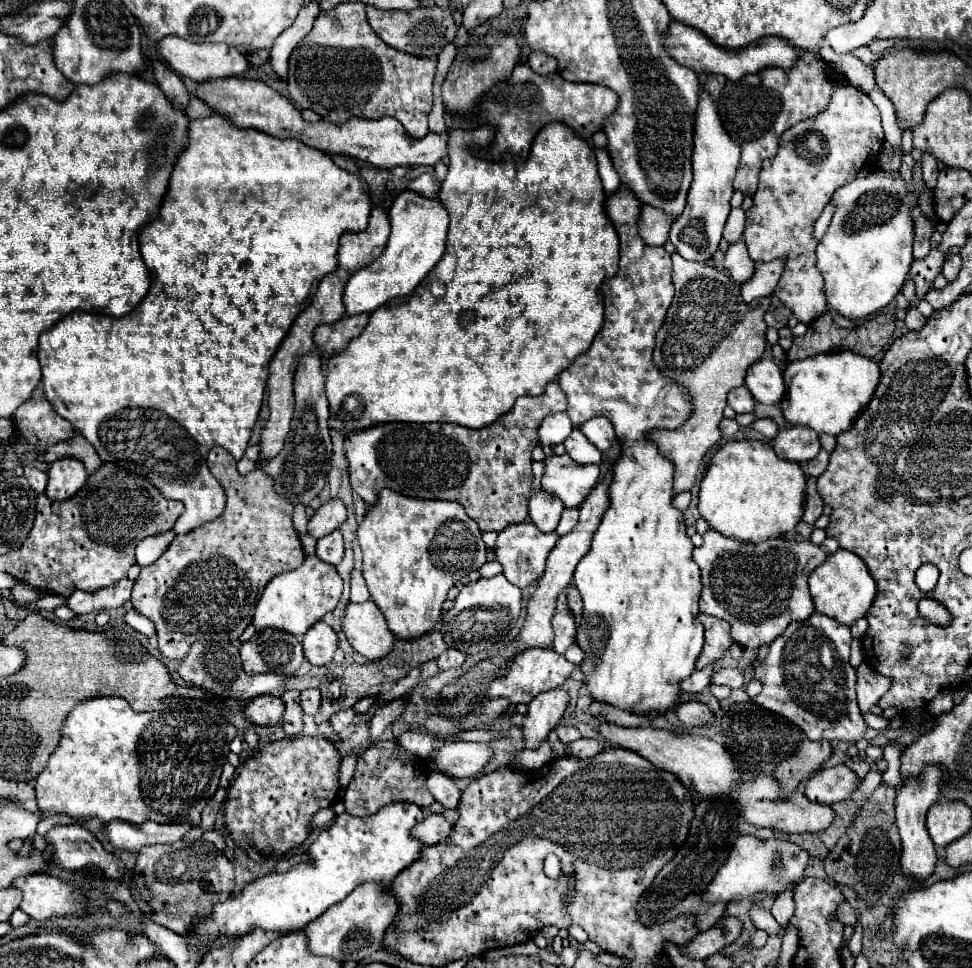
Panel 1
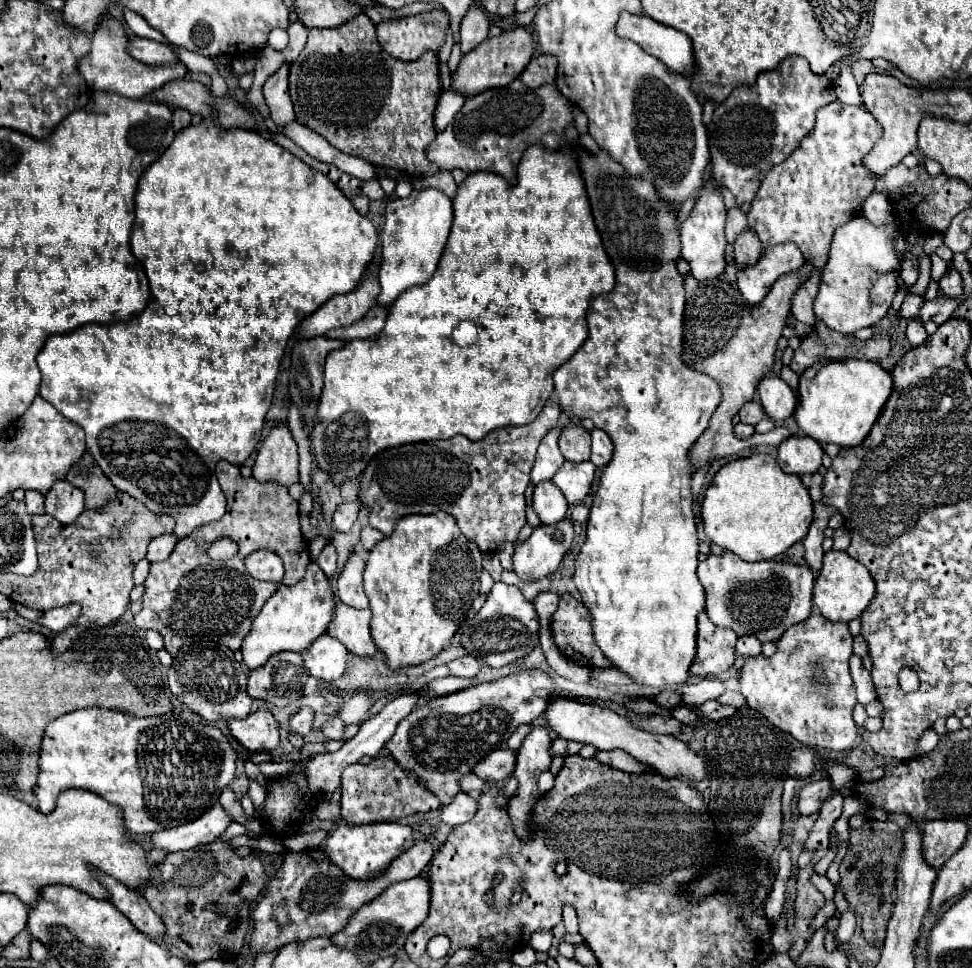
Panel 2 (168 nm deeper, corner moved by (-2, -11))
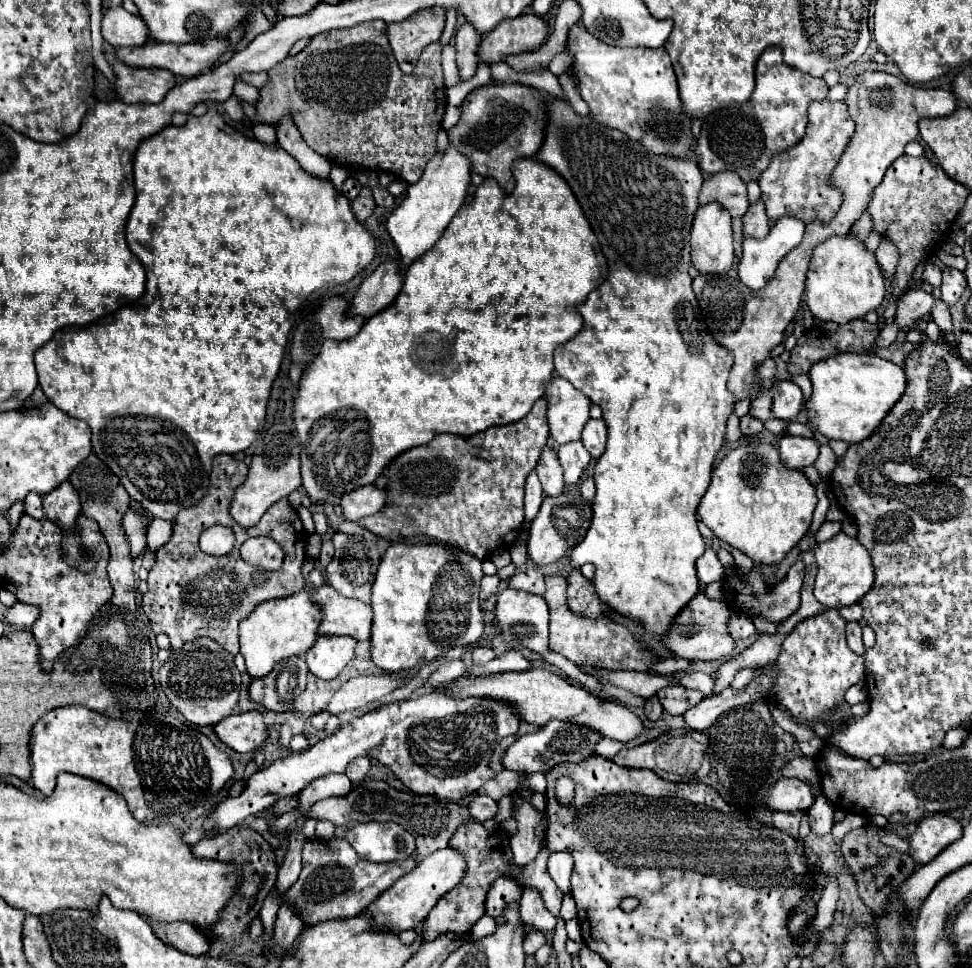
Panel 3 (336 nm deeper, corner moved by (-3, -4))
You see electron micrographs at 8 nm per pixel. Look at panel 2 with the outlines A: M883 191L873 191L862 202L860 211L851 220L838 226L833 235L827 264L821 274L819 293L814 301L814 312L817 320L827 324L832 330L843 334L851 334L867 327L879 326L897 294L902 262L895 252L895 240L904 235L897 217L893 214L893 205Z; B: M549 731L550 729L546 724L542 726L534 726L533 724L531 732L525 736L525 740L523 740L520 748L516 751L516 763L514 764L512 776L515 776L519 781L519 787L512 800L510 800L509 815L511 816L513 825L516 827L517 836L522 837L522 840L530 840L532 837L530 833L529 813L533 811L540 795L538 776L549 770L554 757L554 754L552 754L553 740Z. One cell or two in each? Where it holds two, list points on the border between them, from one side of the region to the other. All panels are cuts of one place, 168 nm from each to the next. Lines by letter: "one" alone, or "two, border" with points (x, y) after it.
A: two, border (859, 213), (876, 224), (888, 221), (893, 214)
B: one

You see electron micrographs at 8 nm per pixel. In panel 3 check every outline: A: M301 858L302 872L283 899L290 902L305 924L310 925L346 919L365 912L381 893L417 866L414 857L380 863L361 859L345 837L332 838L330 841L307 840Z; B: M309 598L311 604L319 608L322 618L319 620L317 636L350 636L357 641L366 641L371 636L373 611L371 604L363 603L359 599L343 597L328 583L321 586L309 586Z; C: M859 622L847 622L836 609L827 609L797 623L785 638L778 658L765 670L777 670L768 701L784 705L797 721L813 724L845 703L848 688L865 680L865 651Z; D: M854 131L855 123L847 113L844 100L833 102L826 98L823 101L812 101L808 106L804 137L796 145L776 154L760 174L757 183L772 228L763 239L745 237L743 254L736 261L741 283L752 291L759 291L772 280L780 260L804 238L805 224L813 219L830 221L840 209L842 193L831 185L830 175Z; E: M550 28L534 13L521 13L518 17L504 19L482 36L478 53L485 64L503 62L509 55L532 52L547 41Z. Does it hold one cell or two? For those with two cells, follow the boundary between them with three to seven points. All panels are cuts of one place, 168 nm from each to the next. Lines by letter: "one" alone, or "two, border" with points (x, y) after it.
A: one
B: one
C: two, border (847, 622), (844, 630), (846, 644), (851, 650), (862, 656)
D: two, border (772, 223), (783, 214), (790, 214), (799, 218), (804, 224)
E: one

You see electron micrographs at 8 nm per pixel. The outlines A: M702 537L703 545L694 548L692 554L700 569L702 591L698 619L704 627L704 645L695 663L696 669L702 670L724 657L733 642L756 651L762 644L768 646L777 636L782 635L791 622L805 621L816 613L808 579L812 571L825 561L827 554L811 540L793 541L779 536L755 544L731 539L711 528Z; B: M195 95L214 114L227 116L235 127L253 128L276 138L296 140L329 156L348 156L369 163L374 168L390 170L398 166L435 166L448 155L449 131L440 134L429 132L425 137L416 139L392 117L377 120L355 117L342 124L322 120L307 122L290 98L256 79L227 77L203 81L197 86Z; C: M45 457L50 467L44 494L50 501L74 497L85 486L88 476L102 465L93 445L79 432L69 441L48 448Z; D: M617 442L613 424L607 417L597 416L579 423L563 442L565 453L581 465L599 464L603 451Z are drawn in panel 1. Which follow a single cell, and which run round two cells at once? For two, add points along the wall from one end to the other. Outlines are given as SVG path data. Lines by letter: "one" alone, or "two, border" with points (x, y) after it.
A: two, border (700, 612), (702, 611), (726, 620), (730, 625), (730, 637), (734, 641)
B: one
C: two, border (50, 464), (61, 457), (76, 458), (84, 466), (85, 472), (88, 475)
D: two, border (576, 428), (588, 440), (601, 452)

